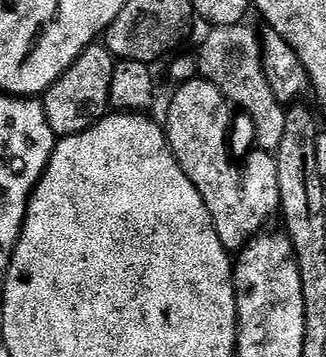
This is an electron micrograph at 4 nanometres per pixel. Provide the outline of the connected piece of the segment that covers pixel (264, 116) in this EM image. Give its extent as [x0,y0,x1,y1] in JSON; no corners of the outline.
[198,25,286,153]

